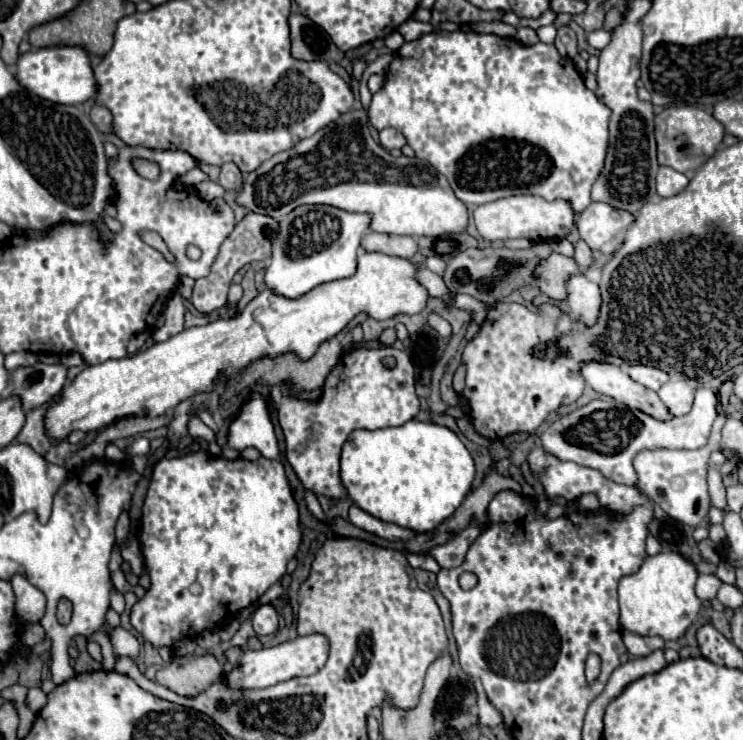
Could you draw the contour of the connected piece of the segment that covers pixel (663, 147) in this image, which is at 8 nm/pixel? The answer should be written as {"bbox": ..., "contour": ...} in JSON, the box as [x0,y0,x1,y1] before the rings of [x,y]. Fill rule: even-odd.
{"bbox":[654,106,724,174],"contour":[[[668,106],[656,116],[654,136],[658,144],[658,162],[686,174],[712,158],[724,138],[724,126],[712,114],[696,106]]]}

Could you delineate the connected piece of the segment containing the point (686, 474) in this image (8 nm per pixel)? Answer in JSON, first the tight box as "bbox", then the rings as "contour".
{"bbox":[634,448,710,526],"contour":[[[656,448],[656,450],[644,450],[634,456],[634,468],[638,474],[636,486],[640,492],[644,492],[650,500],[654,500],[670,518],[698,526],[710,508],[710,496],[708,496],[708,456],[710,452],[706,448],[700,450],[668,450],[668,448]]]}

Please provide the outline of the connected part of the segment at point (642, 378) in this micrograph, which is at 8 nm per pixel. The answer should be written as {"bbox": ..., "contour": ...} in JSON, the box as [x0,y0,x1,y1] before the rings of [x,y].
{"bbox":[628,364,668,390],"contour":[[[642,364],[630,366],[630,368],[628,368],[628,374],[630,374],[632,380],[640,382],[642,386],[646,386],[646,388],[650,388],[650,390],[658,390],[662,384],[668,382],[668,374],[666,374],[666,372],[662,372],[662,370],[658,370],[658,368],[642,366]]]}

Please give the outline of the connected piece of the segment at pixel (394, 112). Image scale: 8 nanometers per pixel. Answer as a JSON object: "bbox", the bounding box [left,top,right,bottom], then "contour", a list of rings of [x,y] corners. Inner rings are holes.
{"bbox":[368,30,610,212],"contour":[[[432,30],[430,34],[422,34],[418,40],[406,42],[400,50],[392,54],[392,62],[386,70],[386,82],[384,86],[372,96],[372,104],[368,108],[370,114],[370,124],[376,130],[384,128],[396,128],[404,134],[408,146],[416,152],[416,158],[426,160],[430,166],[434,166],[438,172],[442,172],[450,188],[454,190],[456,198],[464,202],[466,206],[480,206],[486,202],[494,202],[498,198],[506,198],[512,194],[534,194],[542,196],[544,200],[566,200],[574,212],[582,212],[592,200],[590,200],[590,188],[596,182],[602,166],[604,166],[604,156],[608,148],[608,118],[610,118],[610,108],[604,106],[592,90],[584,86],[584,80],[580,72],[576,70],[572,60],[566,60],[560,56],[554,44],[532,44],[524,46],[522,42],[514,38],[500,38],[496,34],[478,34],[478,32],[446,32],[446,30]]]}

